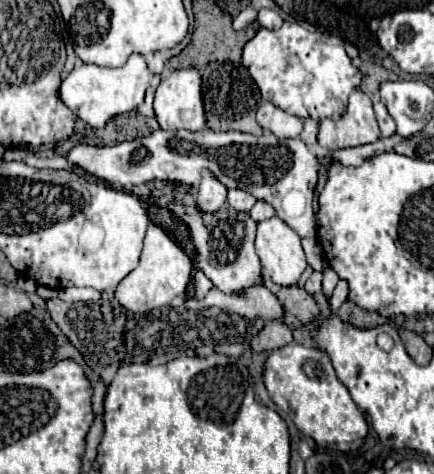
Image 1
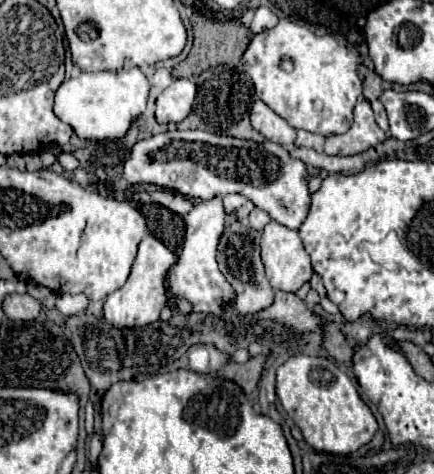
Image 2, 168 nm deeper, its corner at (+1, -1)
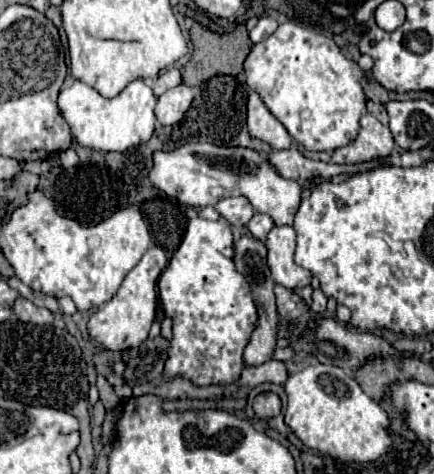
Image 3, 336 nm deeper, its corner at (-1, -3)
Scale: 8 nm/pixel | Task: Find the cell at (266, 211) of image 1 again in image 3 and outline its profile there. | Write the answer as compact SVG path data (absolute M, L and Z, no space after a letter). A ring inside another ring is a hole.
M254 214L252 216L252 220L248 222L248 230L252 232L252 236L254 238L258 238L258 240L266 240L266 234L270 232L274 228L274 222L272 222L272 218L270 216L266 216L266 214Z

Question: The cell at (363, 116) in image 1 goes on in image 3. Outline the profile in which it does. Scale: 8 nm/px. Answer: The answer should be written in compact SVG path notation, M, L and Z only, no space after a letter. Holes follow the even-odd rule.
M372 114L360 118L360 132L350 144L332 152L334 164L358 164L374 158L384 158L394 150L394 140L388 126L382 126Z

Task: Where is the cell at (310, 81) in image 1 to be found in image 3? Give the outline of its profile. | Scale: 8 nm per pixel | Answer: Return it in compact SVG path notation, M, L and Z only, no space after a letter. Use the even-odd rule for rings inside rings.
M296 21L280 24L270 38L250 50L244 74L268 110L308 150L332 152L356 138L358 120L366 112L366 96L360 86L364 72L354 60L344 58L324 32Z

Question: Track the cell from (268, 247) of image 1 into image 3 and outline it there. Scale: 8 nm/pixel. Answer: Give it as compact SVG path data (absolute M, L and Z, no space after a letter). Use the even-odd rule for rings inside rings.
M274 226L266 238L268 248L268 268L276 284L296 290L310 284L312 276L308 270L300 268L294 262L294 248L296 248L296 234L292 226Z

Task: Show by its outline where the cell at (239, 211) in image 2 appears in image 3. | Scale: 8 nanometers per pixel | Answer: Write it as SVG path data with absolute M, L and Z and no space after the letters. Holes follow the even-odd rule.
M232 196L224 198L214 206L220 216L224 216L232 226L246 226L248 220L254 216L254 208L244 196Z

